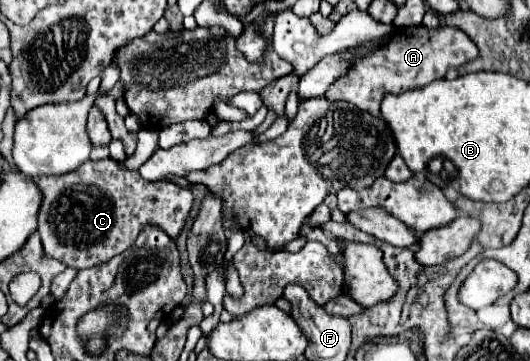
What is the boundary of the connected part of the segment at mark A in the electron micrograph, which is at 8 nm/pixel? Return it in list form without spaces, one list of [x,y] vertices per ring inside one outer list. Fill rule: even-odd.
[[[423,25],[407,27],[407,29],[401,27],[393,31],[387,45],[383,45],[369,57],[357,59],[351,67],[351,73],[329,87],[327,99],[349,101],[359,109],[371,113],[373,117],[379,117],[381,115],[379,107],[387,93],[399,95],[403,91],[425,87],[431,81],[443,79],[449,67],[461,67],[473,61],[473,57],[479,57],[479,49],[473,45],[469,35],[465,35],[461,29],[439,27],[431,31]]]

